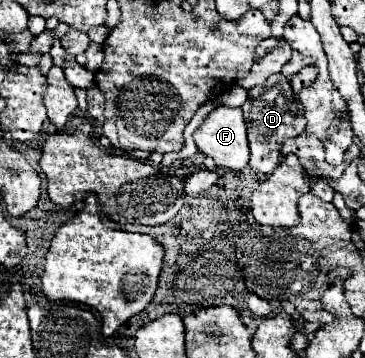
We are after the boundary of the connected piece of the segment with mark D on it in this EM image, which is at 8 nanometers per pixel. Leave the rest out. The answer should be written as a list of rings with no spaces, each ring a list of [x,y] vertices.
[[[272,74],[264,84],[248,90],[248,98],[242,106],[246,126],[248,126],[248,142],[250,142],[250,168],[256,168],[262,174],[272,174],[280,162],[280,146],[284,140],[294,138],[304,132],[306,118],[304,108],[298,102],[294,90],[290,88],[290,80],[284,74]]]

